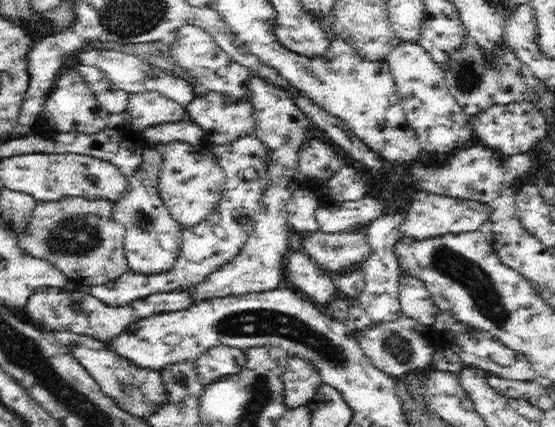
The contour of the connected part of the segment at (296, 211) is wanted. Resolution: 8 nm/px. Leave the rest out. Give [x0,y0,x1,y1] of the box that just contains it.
[287,188,320,233]

